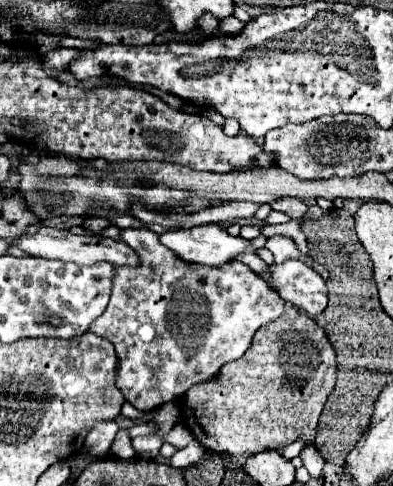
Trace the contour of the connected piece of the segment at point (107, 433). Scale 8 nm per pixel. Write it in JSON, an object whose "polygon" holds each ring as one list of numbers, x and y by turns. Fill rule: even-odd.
{"polygon":[[114,421,106,423,106,425,98,425,98,429,92,429,86,437,86,451,92,455,92,457,102,457,110,451,110,445,114,441,118,433,118,425]]}

